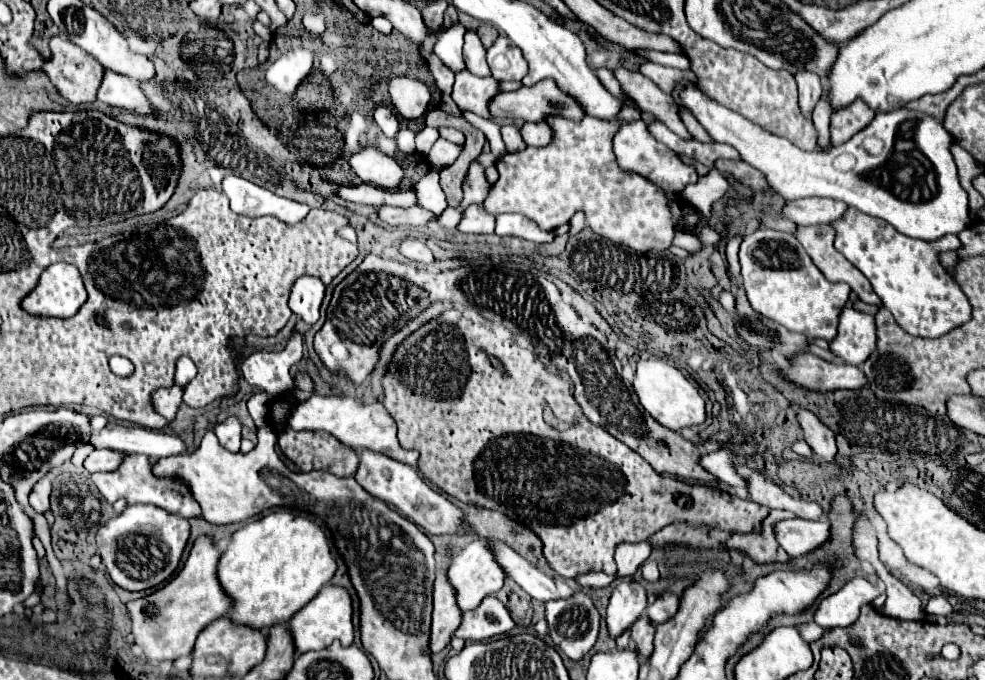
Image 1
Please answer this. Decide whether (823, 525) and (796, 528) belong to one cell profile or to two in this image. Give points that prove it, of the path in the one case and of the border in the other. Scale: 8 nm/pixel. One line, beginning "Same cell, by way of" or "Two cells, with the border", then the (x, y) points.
Same cell, by way of (810, 526)

